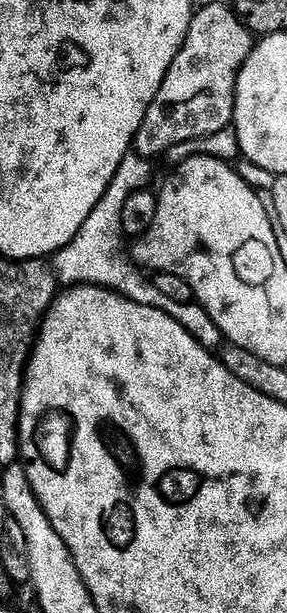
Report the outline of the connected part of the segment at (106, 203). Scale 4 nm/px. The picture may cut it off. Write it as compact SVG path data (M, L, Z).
M130 153L121 162L120 169L107 195L100 201L91 217L84 223L83 229L68 247L77 247L77 271L81 271L81 279L60 279L60 284L70 286L97 286L105 287L117 294L133 298L137 303L150 304L155 293L155 287L138 264L135 264L127 250L127 243L123 241L127 223L125 210L126 203L131 195L137 191L146 190L151 184L154 164L141 155Z

